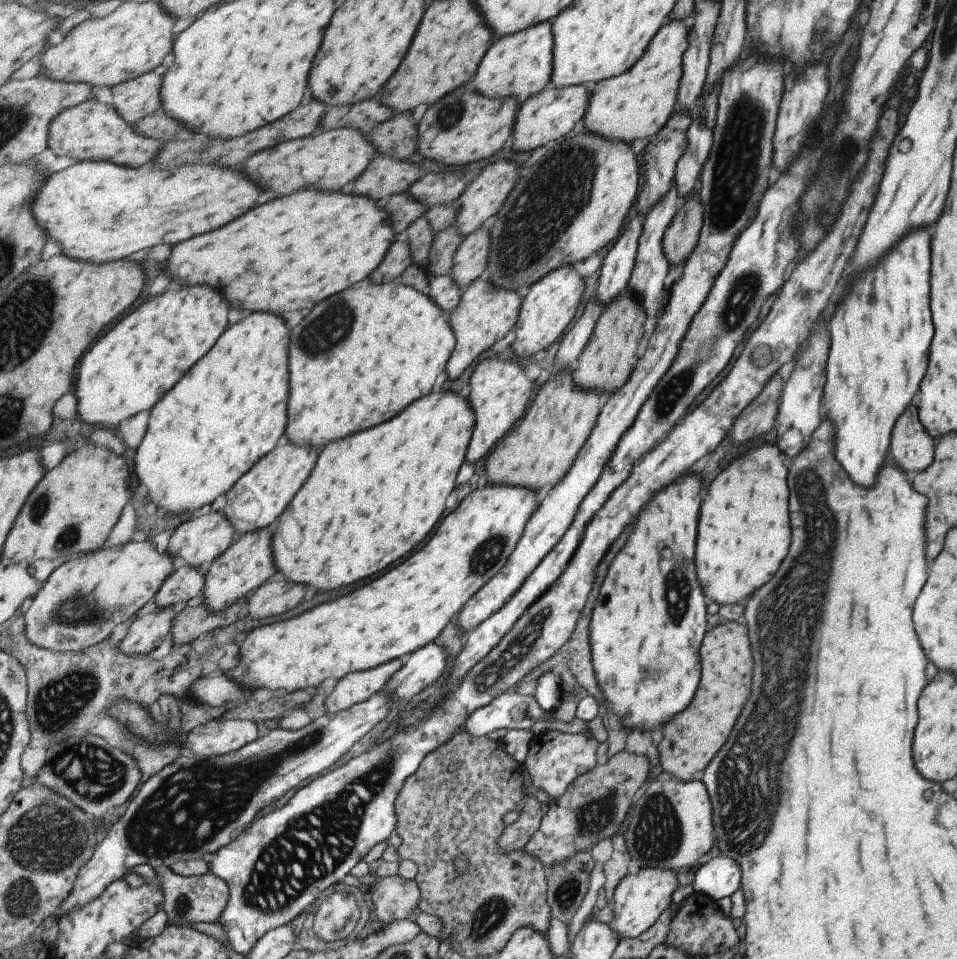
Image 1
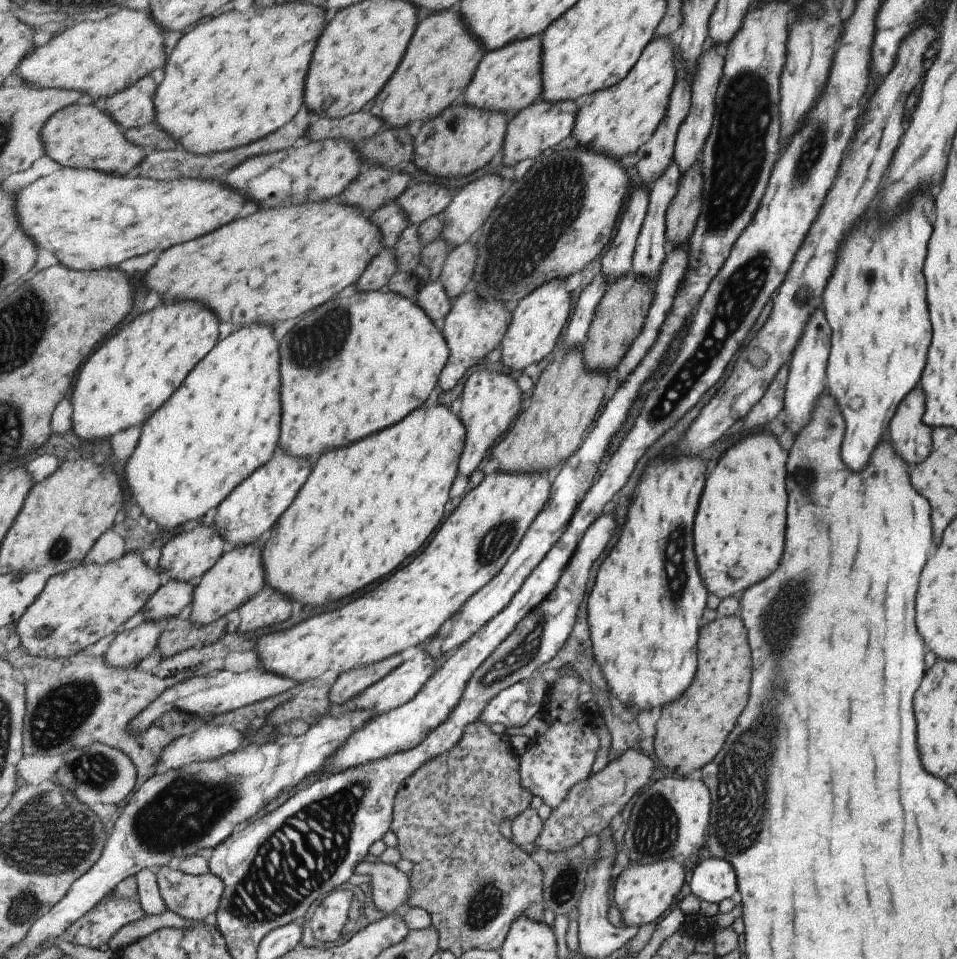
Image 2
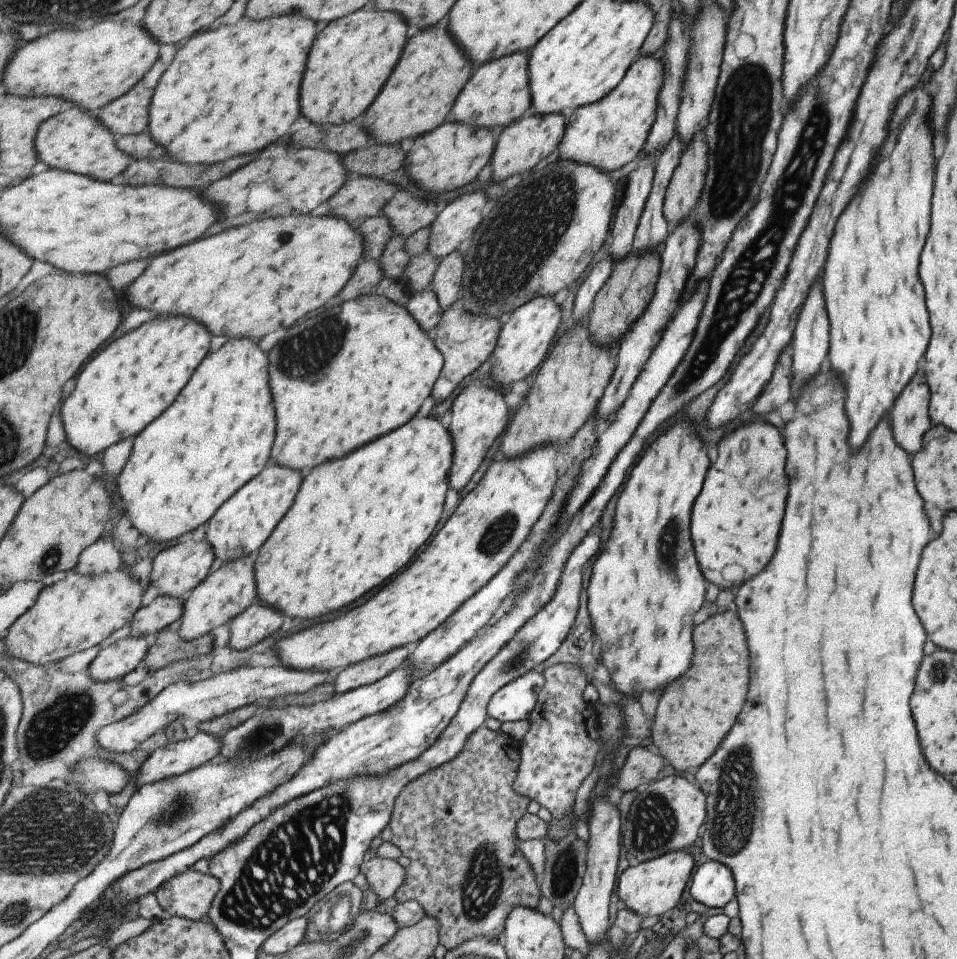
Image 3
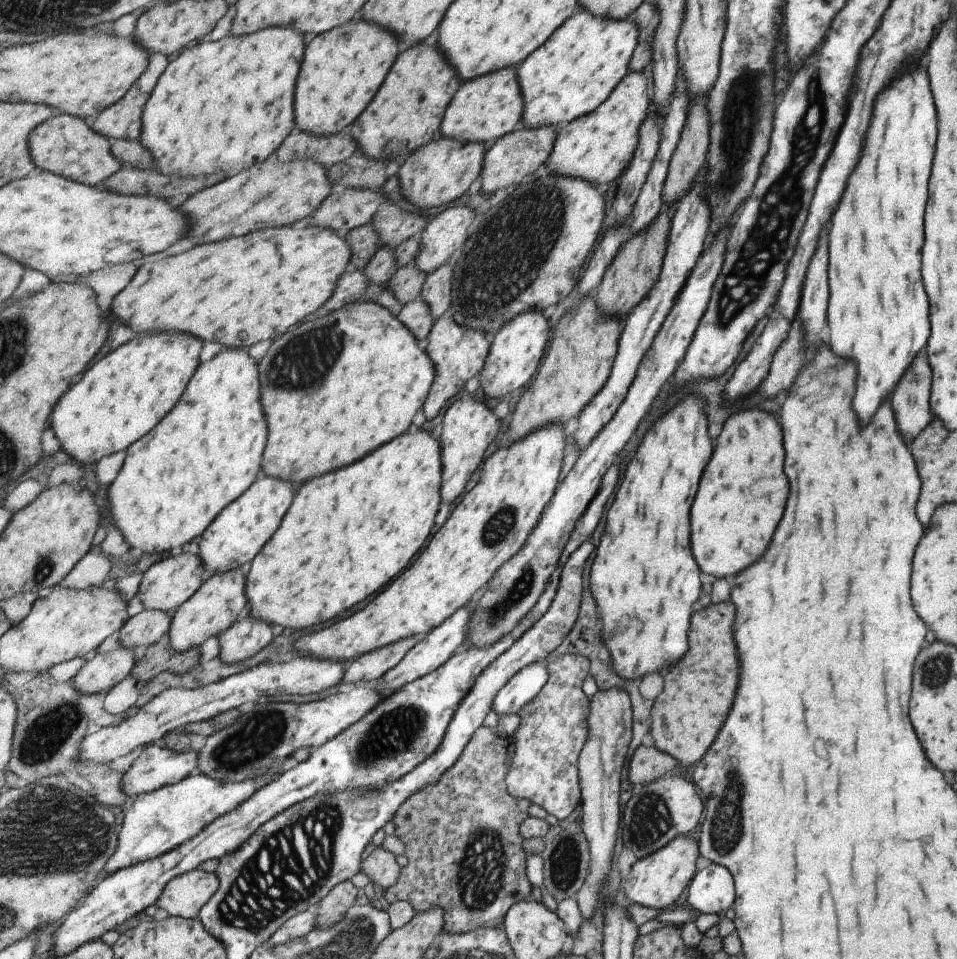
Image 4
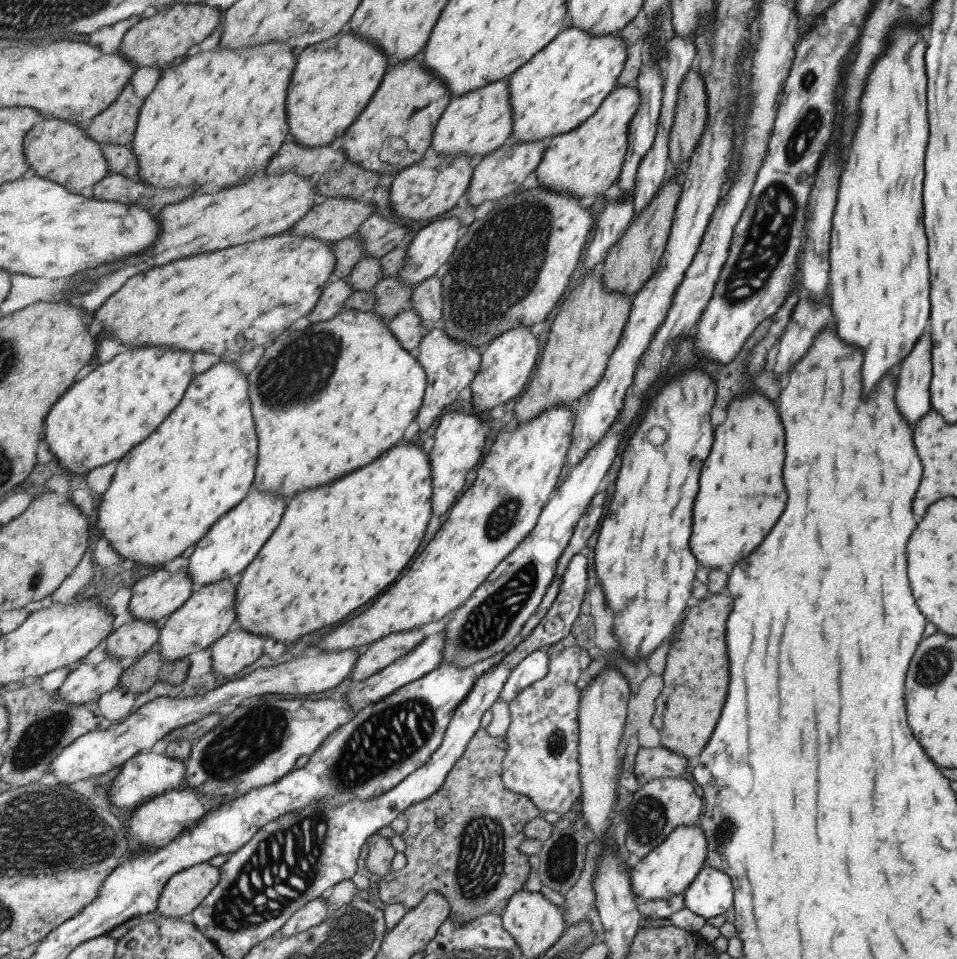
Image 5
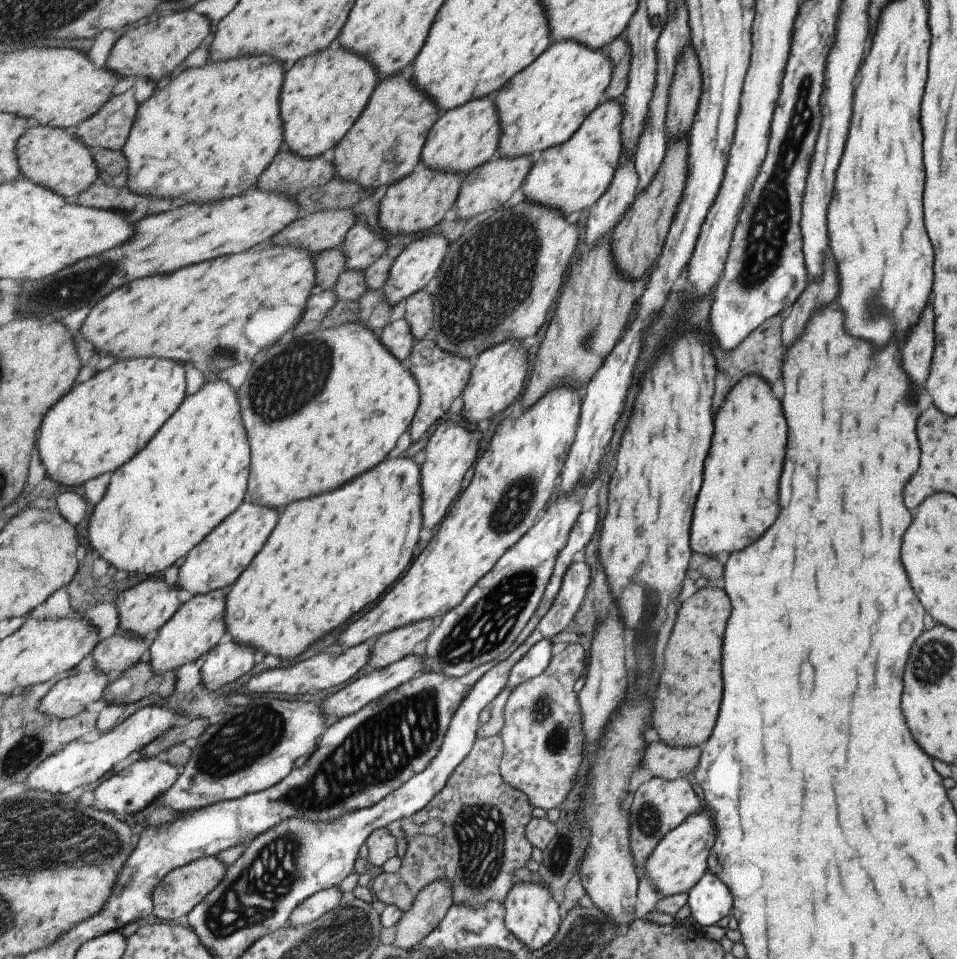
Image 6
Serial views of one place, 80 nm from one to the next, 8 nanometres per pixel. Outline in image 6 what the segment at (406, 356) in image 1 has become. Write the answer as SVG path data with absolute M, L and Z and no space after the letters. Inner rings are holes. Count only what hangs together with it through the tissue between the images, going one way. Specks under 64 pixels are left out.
M361 320L351 322L347 326L341 326L337 330L329 330L323 328L311 332L311 334L303 334L303 336L294 336L285 343L278 343L269 346L253 361L253 368L247 381L239 389L239 400L241 400L241 410L243 410L243 424L247 434L251 436L251 452L253 452L253 462L251 462L251 480L248 490L248 497L253 500L253 504L259 506L269 506L269 508L286 508L295 500L305 500L311 496L319 496L331 490L341 488L343 484L347 484L349 480L361 476L363 472L375 468L377 464L381 464L389 452L397 446L399 438L410 429L415 420L415 416L419 411L421 404L421 388L419 388L419 380L417 376L411 372L411 368L403 360L399 360L393 352L389 352L389 348L385 348L379 340L381 336L369 328L363 326Z

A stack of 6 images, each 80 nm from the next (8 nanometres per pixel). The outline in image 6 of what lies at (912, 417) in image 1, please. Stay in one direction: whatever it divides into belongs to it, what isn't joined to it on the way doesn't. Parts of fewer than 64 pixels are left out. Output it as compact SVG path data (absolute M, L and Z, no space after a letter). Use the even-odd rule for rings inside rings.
M931 304L923 308L923 316L917 320L919 324L909 330L905 336L903 348L901 348L901 362L903 370L907 370L907 376L915 382L915 388L923 386L923 380L927 378L929 370L929 358L933 350L933 312Z

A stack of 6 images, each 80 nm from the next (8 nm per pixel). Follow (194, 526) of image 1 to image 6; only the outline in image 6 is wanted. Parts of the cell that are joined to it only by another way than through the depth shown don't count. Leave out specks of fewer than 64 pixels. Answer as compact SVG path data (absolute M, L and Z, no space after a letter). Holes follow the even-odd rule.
M162 576L140 582L133 588L125 590L117 599L117 608L119 608L119 618L121 618L121 630L135 634L139 638L153 640L158 633L167 625L167 622L174 618L183 603L179 602L179 590L182 590L179 584L168 586Z

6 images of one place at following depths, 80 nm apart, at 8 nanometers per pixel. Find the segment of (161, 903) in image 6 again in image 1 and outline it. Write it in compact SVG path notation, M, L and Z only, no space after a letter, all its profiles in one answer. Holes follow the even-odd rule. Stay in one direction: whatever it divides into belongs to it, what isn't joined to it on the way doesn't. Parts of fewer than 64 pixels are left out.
M169 867L156 870L159 886L164 894L163 909L169 922L181 927L192 922L219 922L219 917L225 913L230 902L230 886L226 880L215 873L204 875L183 876L173 872Z

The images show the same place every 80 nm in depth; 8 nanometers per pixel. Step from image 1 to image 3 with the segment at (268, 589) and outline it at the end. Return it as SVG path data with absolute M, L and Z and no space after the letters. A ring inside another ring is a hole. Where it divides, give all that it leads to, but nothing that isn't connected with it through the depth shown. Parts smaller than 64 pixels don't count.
M261 600L235 617L228 645L236 651L246 651L272 637L283 624L283 614Z

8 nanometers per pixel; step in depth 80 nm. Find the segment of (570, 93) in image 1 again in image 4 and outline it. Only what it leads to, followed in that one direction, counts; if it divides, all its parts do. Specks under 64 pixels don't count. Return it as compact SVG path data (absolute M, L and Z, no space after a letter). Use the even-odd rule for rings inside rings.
M519 127L499 140L486 152L480 174L482 194L497 194L503 188L517 187L527 181L534 172L541 168L541 164L547 163L547 158L550 157L551 151L554 149L557 133L555 127L543 127L542 129Z

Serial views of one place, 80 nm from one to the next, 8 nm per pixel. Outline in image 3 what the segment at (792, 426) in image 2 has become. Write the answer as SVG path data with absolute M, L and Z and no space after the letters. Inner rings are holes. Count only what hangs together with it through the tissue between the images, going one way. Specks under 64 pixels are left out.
M819 276L815 278L815 282L809 286L807 298L801 306L801 312L797 316L797 324L795 324L795 332L793 332L793 342L791 342L791 370L793 370L793 386L799 388L801 382L805 382L809 376L813 376L821 362L827 356L827 316L825 316L825 306L823 306L823 296L821 296L821 286L819 286Z

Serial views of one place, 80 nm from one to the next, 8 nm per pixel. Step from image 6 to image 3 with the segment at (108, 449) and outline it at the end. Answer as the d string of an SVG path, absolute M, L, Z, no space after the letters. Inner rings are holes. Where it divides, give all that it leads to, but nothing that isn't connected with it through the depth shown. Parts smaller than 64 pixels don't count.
M161 318L113 342L95 356L77 380L63 410L66 440L79 453L103 454L129 436L141 434L181 394L195 368L205 360L211 334L191 318Z

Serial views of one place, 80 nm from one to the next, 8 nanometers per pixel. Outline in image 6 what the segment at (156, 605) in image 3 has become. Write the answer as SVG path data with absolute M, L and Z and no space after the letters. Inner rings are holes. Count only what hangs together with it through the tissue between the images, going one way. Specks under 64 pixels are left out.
M121 630L108 640L101 641L92 653L96 668L103 670L111 681L117 680L140 662L147 646L144 639Z

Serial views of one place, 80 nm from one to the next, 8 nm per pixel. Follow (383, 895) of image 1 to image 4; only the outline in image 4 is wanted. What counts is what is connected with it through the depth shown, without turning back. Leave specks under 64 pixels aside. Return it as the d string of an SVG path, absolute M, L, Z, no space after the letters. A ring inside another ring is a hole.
M381 845L375 847L364 860L362 868L364 874L379 885L382 890L387 890L392 884L395 884L402 871L395 854L385 850Z

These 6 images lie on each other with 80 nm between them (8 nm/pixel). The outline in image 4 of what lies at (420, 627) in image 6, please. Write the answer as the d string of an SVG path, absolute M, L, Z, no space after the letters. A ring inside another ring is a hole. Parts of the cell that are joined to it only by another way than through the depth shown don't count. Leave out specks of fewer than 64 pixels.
M410 636L409 638L389 643L388 645L375 649L370 653L362 654L361 657L356 657L352 661L348 669L345 671L343 679L346 682L369 682L371 680L375 683L375 681L381 679L384 674L393 670L417 643L417 636Z

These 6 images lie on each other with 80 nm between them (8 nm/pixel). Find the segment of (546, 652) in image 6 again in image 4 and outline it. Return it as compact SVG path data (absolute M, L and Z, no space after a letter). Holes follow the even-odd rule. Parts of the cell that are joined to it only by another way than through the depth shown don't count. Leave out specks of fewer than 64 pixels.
M537 661L521 669L497 695L494 710L497 714L517 714L549 680L550 670L545 661Z

